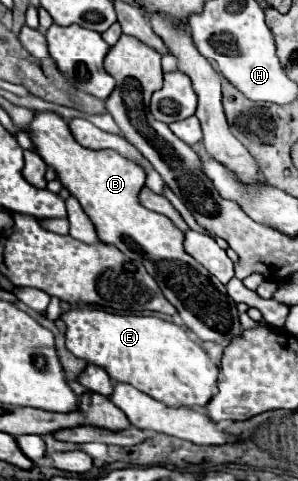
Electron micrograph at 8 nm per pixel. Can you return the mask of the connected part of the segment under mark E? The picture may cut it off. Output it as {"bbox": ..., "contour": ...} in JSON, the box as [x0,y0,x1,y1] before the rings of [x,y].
{"bbox":[62,306,218,408],"contour":[[[86,306],[64,312],[62,320],[68,326],[68,350],[76,358],[104,368],[114,382],[130,384],[172,408],[202,408],[218,390],[218,366],[174,322],[156,316],[116,316],[104,310],[88,310]]]}

